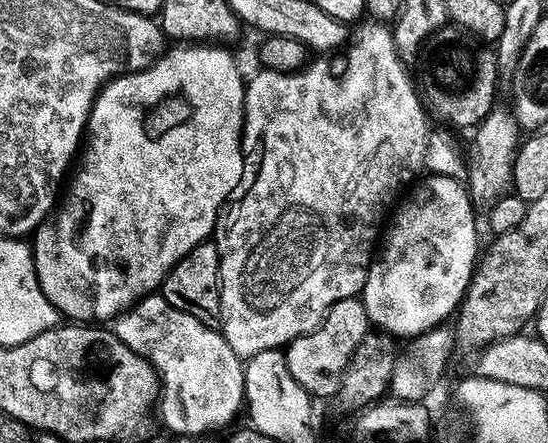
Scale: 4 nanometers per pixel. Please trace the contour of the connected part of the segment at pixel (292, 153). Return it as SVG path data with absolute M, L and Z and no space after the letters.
M362 21L355 30L355 37L344 47L342 58L317 56L304 68L274 69L261 68L254 78L248 79L245 87L246 119L262 118L265 127L261 130L261 142L265 151L261 154L261 167L249 187L244 187L245 195L241 199L230 201L215 227L217 250L221 254L221 316L219 329L221 335L231 344L231 348L243 360L248 360L264 350L280 350L299 336L311 332L327 316L327 312L339 300L356 298L365 289L369 268L375 258L378 245L377 233L386 225L395 203L402 197L401 189L425 170L425 153L431 123L425 119L425 110L421 107L421 98L409 79L406 63L397 51L392 29L384 21Z

